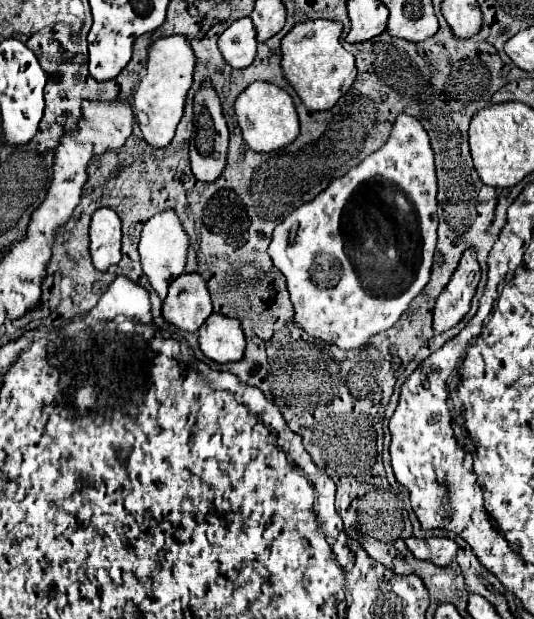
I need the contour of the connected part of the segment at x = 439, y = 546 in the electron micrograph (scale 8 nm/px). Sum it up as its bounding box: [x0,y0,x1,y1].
[405,537,457,567]

